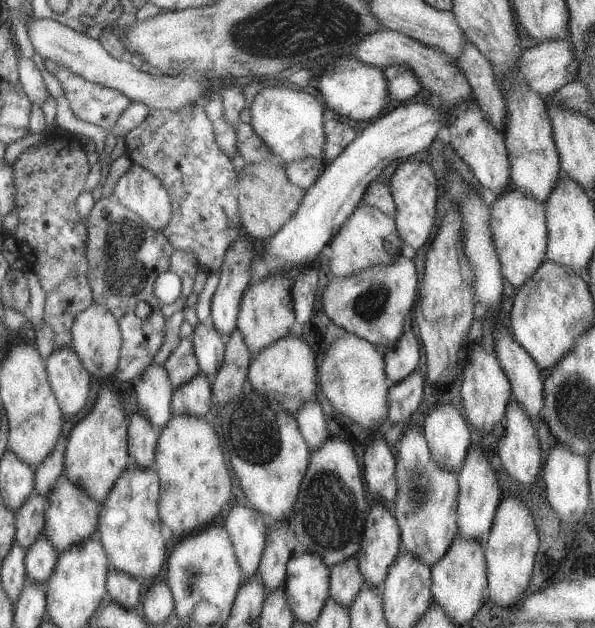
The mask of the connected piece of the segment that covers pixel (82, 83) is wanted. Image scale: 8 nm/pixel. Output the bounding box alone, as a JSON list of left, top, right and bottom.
[45,60,131,132]

